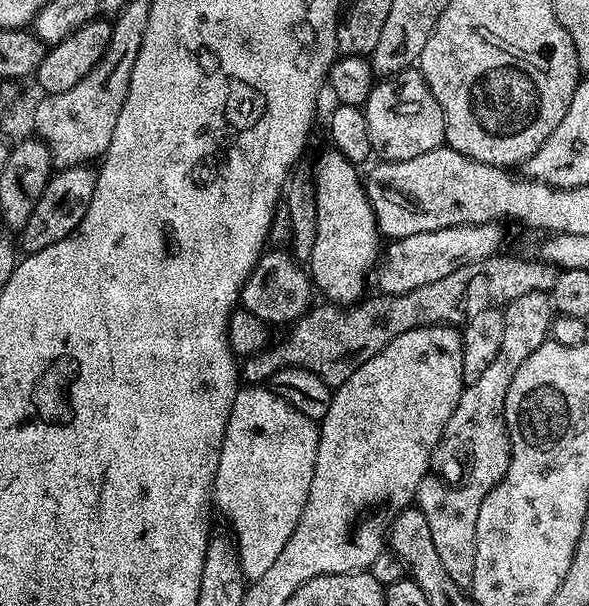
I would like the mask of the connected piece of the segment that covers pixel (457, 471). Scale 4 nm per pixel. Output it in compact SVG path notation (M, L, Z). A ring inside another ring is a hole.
M529 293L520 295L520 299L510 302L504 309L506 326L504 339L500 342L500 351L496 351L496 359L484 370L484 375L476 379L476 383L466 385L460 395L460 403L456 403L456 411L452 411L452 419L444 427L444 435L440 435L440 443L430 456L430 469L420 479L420 487L416 494L416 507L428 519L428 528L432 534L432 544L440 554L440 563L444 563L444 571L456 583L458 588L469 590L472 583L472 571L476 571L476 518L480 515L480 503L504 479L510 466L510 434L506 432L506 396L512 377L520 371L520 363L536 351L551 336L551 322L556 310L547 294Z

